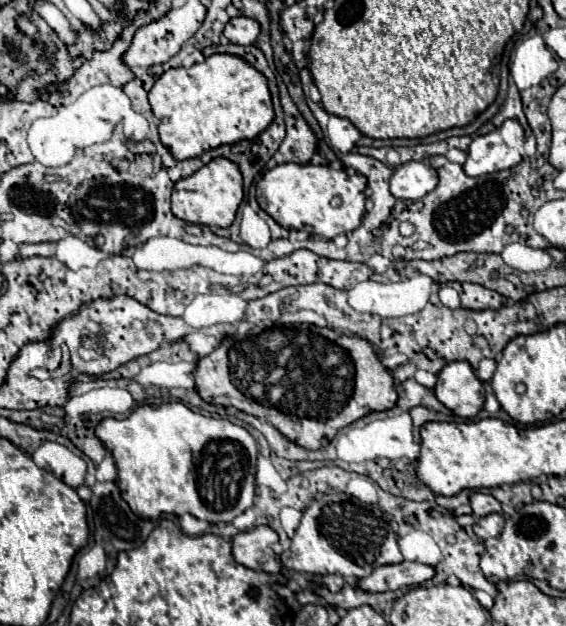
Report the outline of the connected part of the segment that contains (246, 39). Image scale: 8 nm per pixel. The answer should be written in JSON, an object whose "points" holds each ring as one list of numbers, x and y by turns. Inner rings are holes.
{"points":[[231,18,231,22,227,22,223,34,229,38,229,42,233,44,255,44,257,36,261,32,259,22,255,22,253,18]]}

